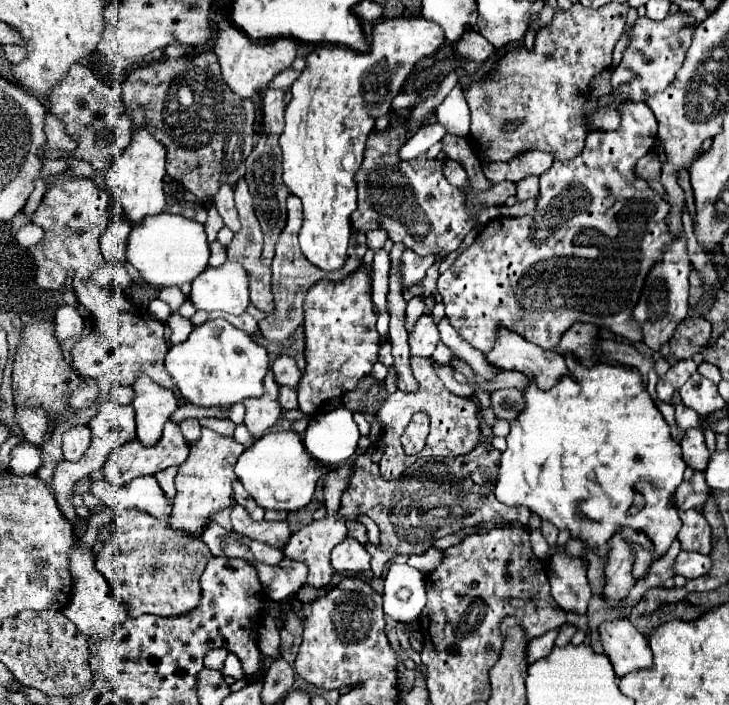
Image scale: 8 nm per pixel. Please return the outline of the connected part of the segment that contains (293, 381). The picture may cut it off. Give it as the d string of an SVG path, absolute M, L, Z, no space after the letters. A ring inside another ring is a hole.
M278 355L274 359L274 363L272 363L270 369L272 369L272 373L274 373L274 377L276 377L276 381L280 385L292 385L292 387L296 387L298 381L300 381L300 377L302 377L302 373L300 373L294 357L290 357L290 355Z

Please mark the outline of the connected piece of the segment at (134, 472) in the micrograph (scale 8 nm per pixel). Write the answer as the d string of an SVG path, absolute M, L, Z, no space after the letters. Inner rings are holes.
M168 419L166 425L164 425L164 433L162 433L162 437L160 437L160 441L158 441L156 445L146 447L146 445L142 445L142 441L134 439L134 441L130 441L130 443L122 445L122 449L116 449L116 451L108 457L108 461L106 461L106 465L104 465L104 477L106 477L106 481L110 481L114 487L122 489L122 487L124 487L126 483L130 483L134 477L156 475L158 471L162 471L162 469L166 469L166 467L182 465L182 463L186 461L186 457L188 457L186 439L182 437L178 425L176 425L172 419Z

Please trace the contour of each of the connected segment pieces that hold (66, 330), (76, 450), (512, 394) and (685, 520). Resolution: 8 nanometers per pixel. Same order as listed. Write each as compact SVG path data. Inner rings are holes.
M62 305L54 315L54 327L56 327L56 337L64 341L68 337L80 335L84 329L84 321L74 305Z
M86 425L70 427L62 439L62 451L66 461L78 461L90 445L90 429Z
M518 389L492 391L490 399L492 399L492 409L494 409L496 417L506 419L506 421L516 419L516 415L522 409L522 393Z
M678 509L682 527L678 531L678 539L682 543L684 551L698 551L698 553L710 553L712 549L712 529L698 509Z

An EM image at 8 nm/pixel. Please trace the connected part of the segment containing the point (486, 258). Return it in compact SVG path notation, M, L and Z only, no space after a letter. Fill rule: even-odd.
M626 101L622 107L622 123L616 131L590 131L582 155L570 161L556 159L554 165L540 175L538 203L532 213L524 217L496 217L490 221L452 267L440 275L438 293L442 295L446 317L472 347L482 353L490 351L498 323L520 331L530 343L550 351L562 333L578 321L604 325L630 341L642 339L642 331L632 319L632 309L650 267L662 257L664 245L670 241L666 227L668 203L656 195L646 181L632 173L636 161L654 147L656 129L658 123L650 107Z

